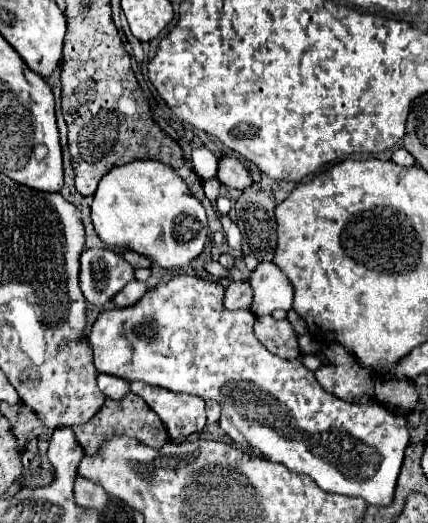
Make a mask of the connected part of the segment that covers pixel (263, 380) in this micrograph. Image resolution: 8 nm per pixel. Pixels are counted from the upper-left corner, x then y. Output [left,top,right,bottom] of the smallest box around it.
[89,274,409,506]

